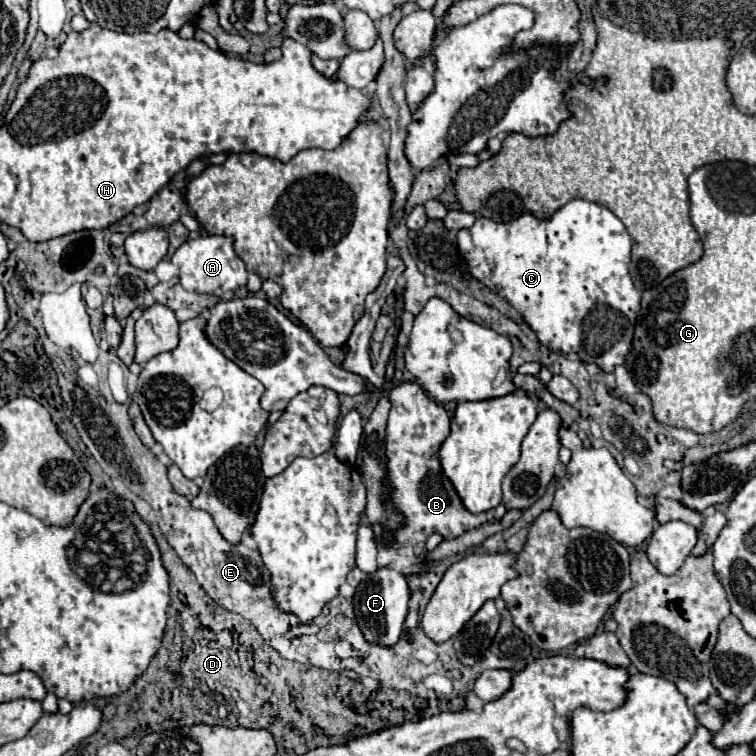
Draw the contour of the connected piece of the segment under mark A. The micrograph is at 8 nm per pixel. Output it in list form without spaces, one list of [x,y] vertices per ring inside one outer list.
[[[199,237],[199,239],[187,239],[173,255],[173,263],[179,265],[179,281],[183,289],[195,291],[195,293],[207,293],[223,297],[225,293],[231,293],[245,285],[247,281],[247,269],[241,257],[233,249],[231,237]]]

